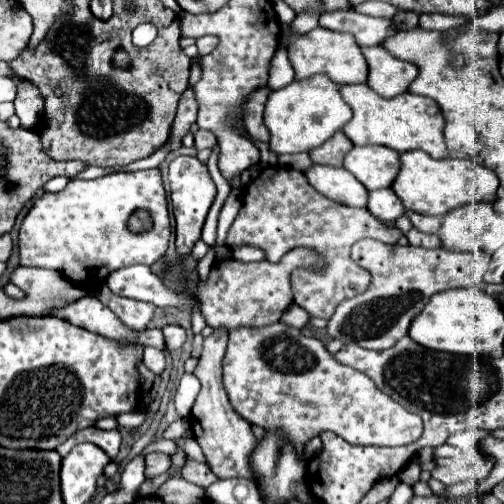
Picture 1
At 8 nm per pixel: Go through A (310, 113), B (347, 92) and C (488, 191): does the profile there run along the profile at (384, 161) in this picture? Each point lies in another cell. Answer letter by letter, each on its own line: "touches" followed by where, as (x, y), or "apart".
A: apart
B: touches (379, 145)
C: touches (398, 171)

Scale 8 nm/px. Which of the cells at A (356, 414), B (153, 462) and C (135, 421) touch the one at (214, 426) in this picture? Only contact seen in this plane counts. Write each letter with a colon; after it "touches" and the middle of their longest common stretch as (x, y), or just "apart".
A: touches (225, 388)
B: apart
C: apart

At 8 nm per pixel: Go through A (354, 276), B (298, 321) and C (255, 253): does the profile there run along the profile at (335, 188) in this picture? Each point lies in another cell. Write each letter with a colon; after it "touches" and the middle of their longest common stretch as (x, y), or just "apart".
A: touches (326, 195)
B: apart
C: apart

